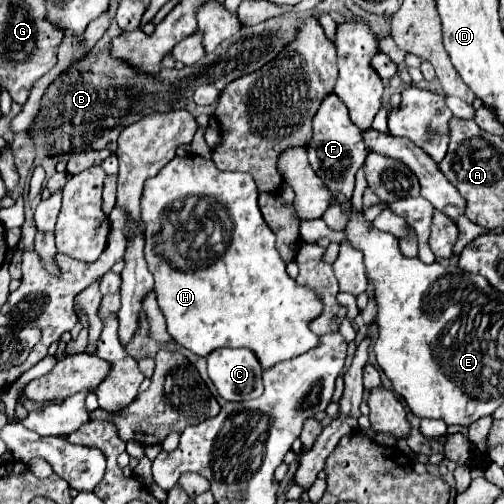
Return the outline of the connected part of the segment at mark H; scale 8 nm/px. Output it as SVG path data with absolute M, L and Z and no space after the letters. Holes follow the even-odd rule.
M196 154L176 156L144 184L142 222L146 226L144 254L156 280L158 308L166 318L170 336L182 348L198 356L208 356L218 348L250 348L262 368L268 370L320 344L320 338L310 330L310 322L324 310L322 298L316 290L298 284L286 274L286 264L274 246L276 236L268 230L260 214L258 190L250 174L222 172L212 160ZM202 194L208 194L208 198L186 200L188 196ZM190 238L208 238L208 244L206 240L192 244Z

